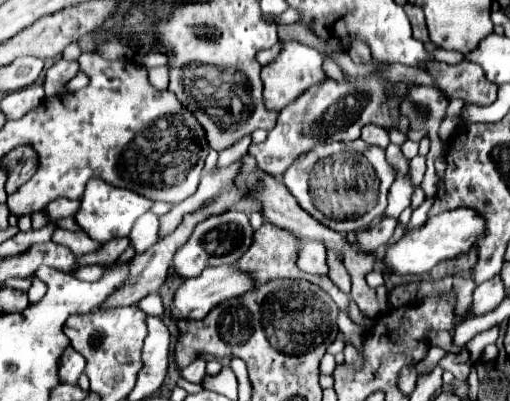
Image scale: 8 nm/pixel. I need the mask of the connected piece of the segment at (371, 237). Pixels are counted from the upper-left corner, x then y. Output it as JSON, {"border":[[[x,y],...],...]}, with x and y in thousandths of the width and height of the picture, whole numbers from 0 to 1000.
{"border":[[[751,541],[751,551],[743,561],[735,561],[727,576],[712,581],[708,596],[700,596],[704,621],[712,621],[716,631],[735,631],[737,671],[751,671],[749,641],[755,631],[759,601],[767,596],[771,576],[778,566],[778,546],[771,541]]]}

